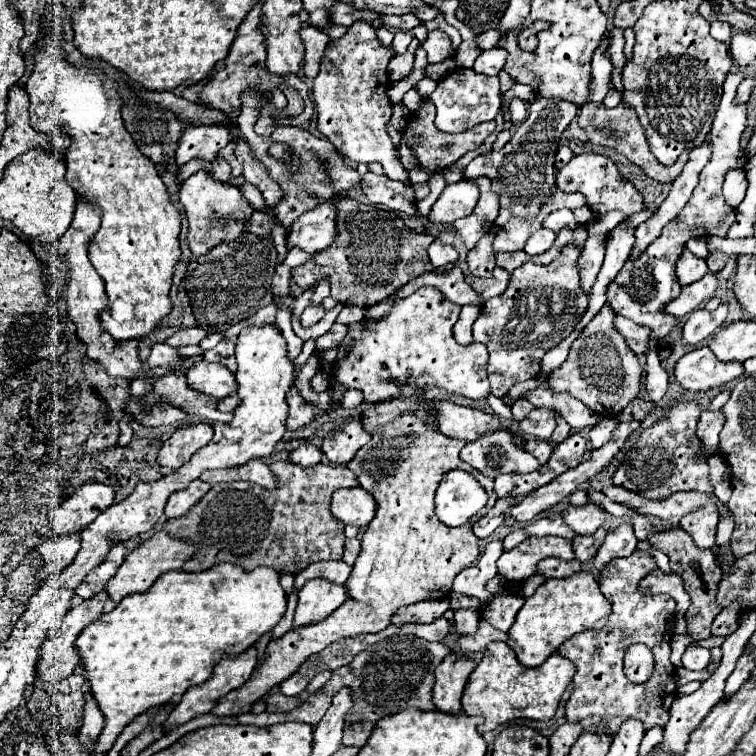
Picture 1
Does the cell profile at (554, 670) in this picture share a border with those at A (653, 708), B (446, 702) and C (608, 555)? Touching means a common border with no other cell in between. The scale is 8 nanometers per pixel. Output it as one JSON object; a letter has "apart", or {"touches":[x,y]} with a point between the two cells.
{"A":{"touches":[571,662]},"B":{"touches":[464,687]},"C":"apart"}

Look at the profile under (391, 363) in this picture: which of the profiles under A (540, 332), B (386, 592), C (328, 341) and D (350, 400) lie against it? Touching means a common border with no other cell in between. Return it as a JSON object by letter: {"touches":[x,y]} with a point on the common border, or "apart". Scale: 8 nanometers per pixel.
{"A":{"touches":[486,364]},"B":{"touches":[399,391]},"C":{"touches":[343,337]},"D":{"touches":[356,389]}}

